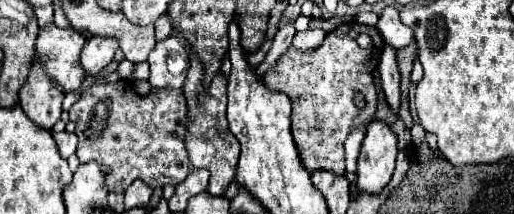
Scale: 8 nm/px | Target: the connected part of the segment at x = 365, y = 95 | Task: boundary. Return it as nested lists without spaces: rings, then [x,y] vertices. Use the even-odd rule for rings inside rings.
[[[344,23],[326,35],[324,43],[314,51],[286,49],[278,63],[264,73],[264,83],[270,89],[282,91],[292,101],[292,135],[298,147],[300,159],[306,171],[334,171],[346,173],[344,165],[344,141],[354,127],[368,125],[376,113],[376,87],[372,73],[378,67],[380,53],[384,49],[382,35],[376,27],[362,27],[358,23]],[[362,31],[370,37],[376,35],[376,45],[366,47],[358,43]],[[316,119],[322,121],[320,129],[314,129]]]

